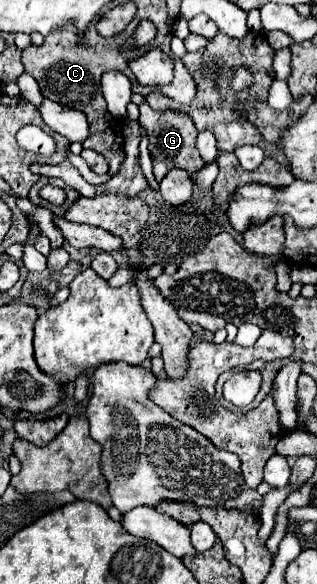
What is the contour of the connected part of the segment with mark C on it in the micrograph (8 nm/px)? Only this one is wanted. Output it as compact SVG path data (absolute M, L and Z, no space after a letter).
M95 24L89 26L85 40L77 38L73 28L61 28L61 32L51 32L41 46L29 46L23 50L23 66L41 88L41 94L49 100L55 100L67 108L81 110L89 120L89 138L83 142L83 148L91 148L105 156L109 162L109 176L119 172L119 166L125 160L123 150L123 122L109 116L105 108L105 100L101 96L101 74L107 70L121 70L127 76L133 76L129 70L129 62L119 52L119 38L111 40L113 44L105 46L105 38L95 32Z

